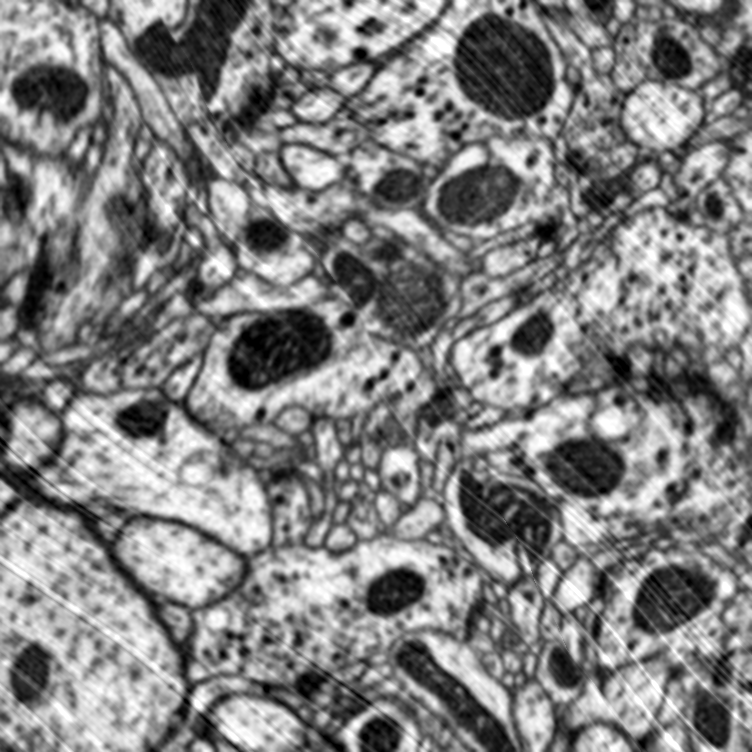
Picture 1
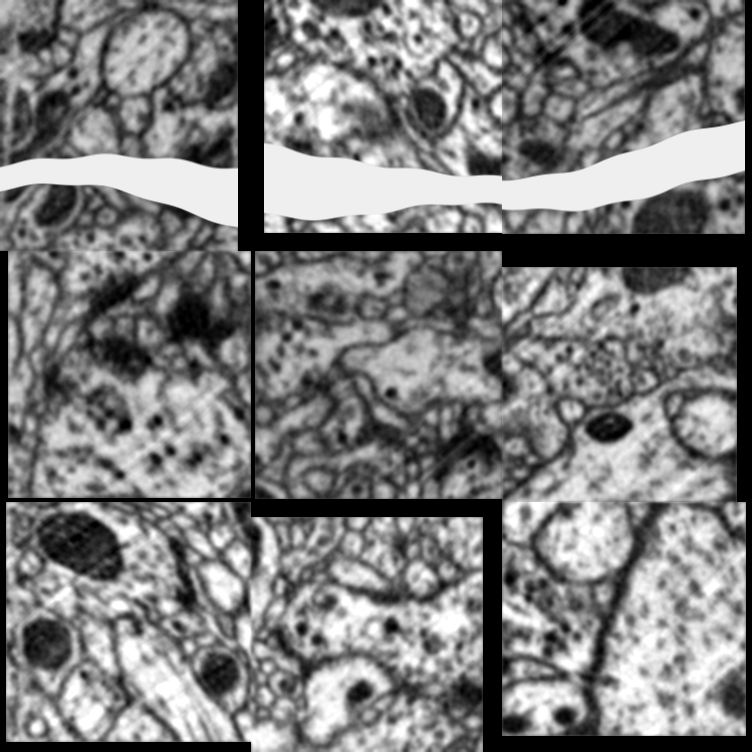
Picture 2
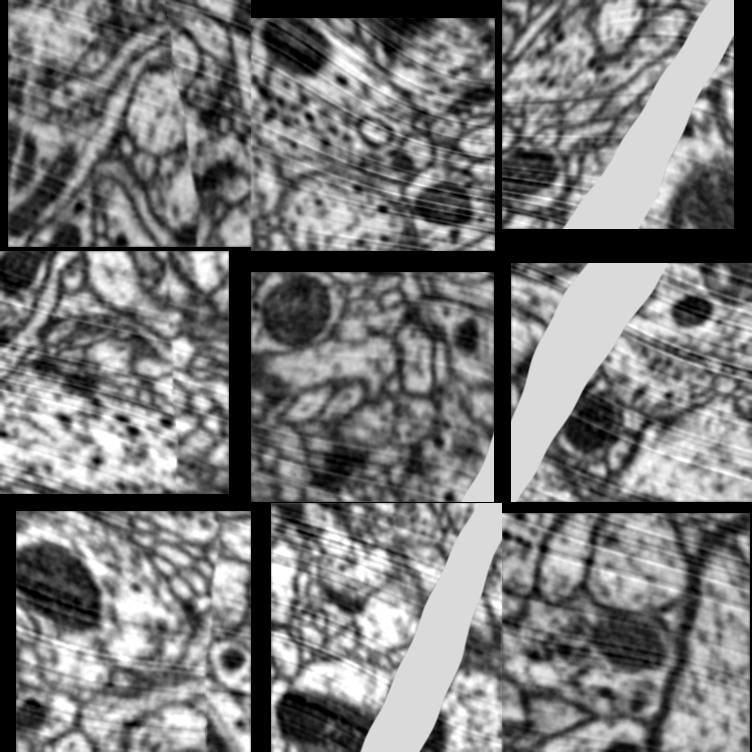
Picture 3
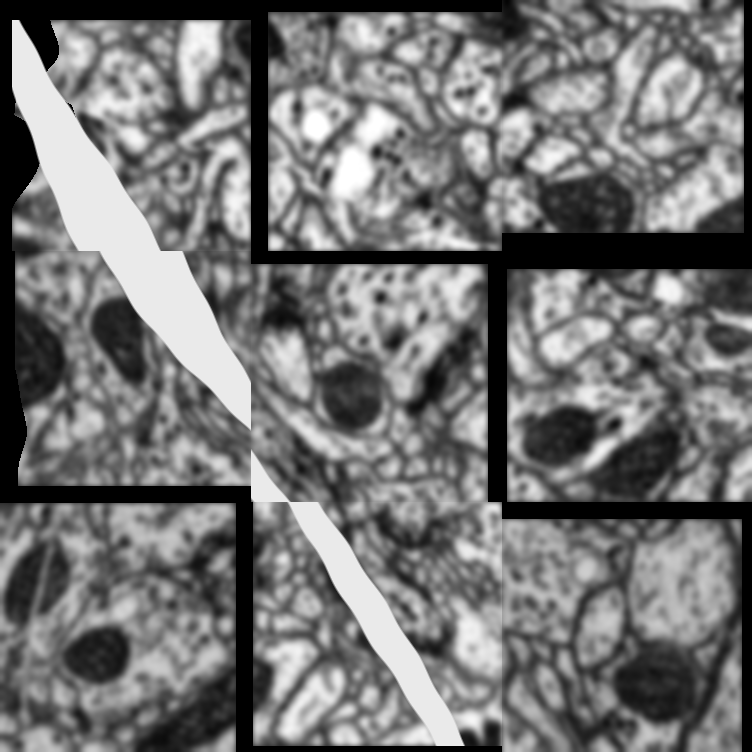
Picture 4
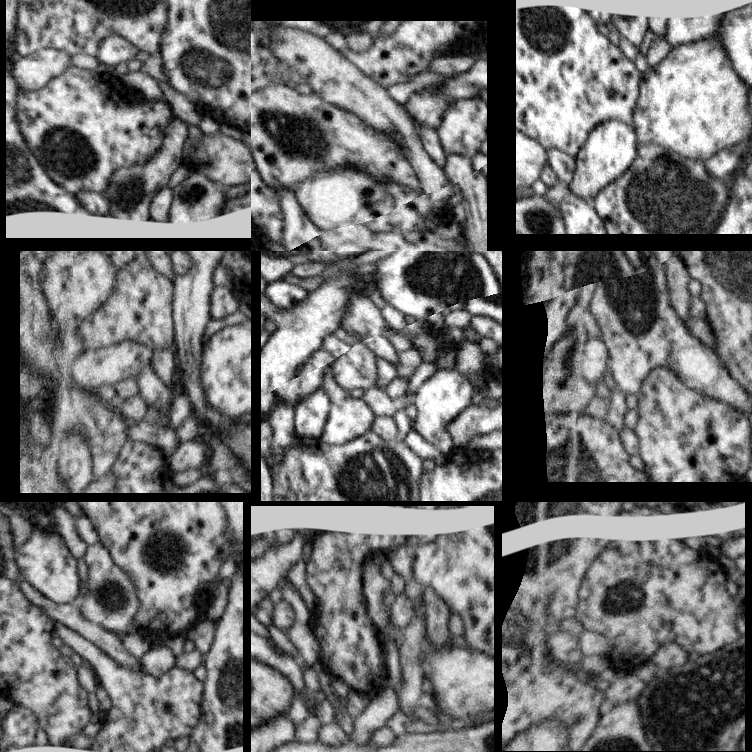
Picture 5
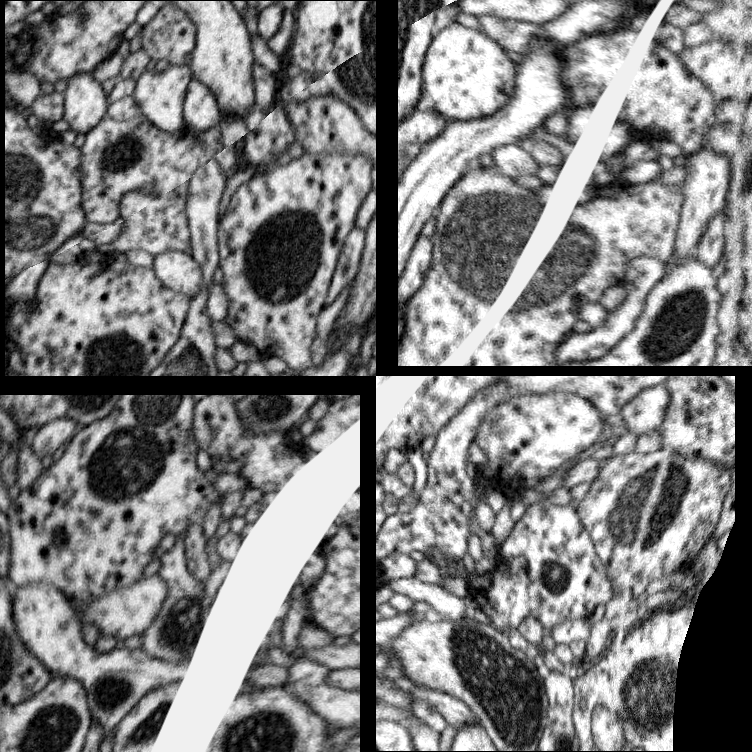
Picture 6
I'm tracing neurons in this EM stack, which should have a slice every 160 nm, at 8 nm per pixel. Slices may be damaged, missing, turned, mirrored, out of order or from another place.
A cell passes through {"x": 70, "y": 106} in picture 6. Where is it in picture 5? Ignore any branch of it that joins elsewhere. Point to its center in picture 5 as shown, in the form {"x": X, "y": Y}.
{"x": 442, "y": 399}

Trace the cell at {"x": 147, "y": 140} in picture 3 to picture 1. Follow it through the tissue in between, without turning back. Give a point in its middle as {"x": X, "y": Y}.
{"x": 658, "y": 117}

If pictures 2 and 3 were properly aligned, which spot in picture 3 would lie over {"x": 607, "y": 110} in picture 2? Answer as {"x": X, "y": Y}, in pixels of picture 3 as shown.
{"x": 584, "y": 134}

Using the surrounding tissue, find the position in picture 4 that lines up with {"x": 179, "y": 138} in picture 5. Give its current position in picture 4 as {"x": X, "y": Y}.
{"x": 719, "y": 405}

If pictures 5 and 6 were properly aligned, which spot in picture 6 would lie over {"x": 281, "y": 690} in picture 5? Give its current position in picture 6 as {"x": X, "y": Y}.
{"x": 424, "y": 629}

